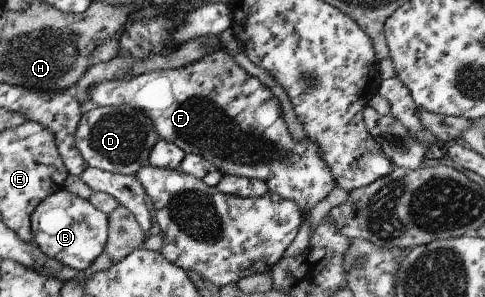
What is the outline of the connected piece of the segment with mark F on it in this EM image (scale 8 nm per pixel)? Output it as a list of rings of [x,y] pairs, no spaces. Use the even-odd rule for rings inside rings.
[[[218,50],[204,58],[173,69],[153,70],[137,77],[126,77],[117,81],[104,80],[90,86],[88,96],[99,107],[128,104],[145,112],[154,120],[160,140],[174,142],[185,154],[192,153],[205,157],[214,169],[223,175],[258,178],[269,185],[269,192],[286,200],[294,200],[302,210],[309,212],[320,200],[324,200],[336,187],[333,172],[320,156],[320,148],[307,138],[298,142],[286,126],[282,116],[281,101],[267,87],[257,83],[241,65],[226,51]]]

